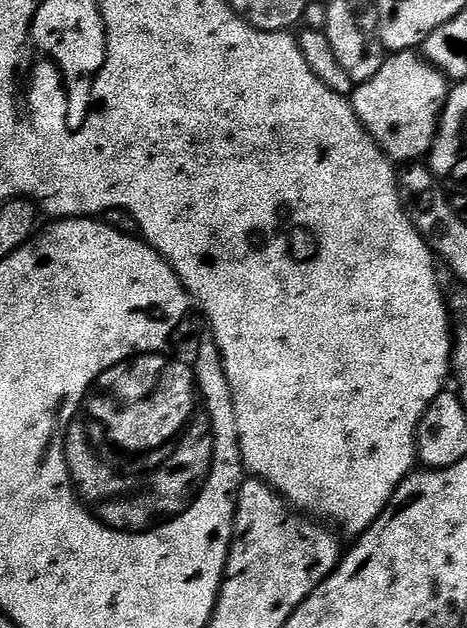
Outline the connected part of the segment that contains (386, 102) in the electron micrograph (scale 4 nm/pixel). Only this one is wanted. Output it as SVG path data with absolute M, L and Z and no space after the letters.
M409 50L391 53L374 78L355 85L350 99L364 131L372 135L389 160L407 166L423 161L431 153L449 91L448 77L425 60L419 51Z

